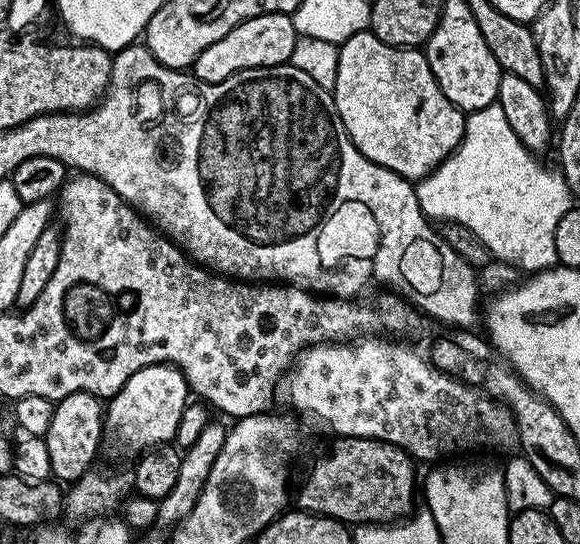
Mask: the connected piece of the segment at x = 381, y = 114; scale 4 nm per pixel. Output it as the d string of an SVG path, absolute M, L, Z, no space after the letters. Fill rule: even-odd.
M371 30L355 34L339 45L339 66L331 91L353 145L380 168L391 170L410 182L421 181L433 172L456 150L465 133L466 113L439 90L439 82L435 82L435 74L431 74L424 51L385 44Z

